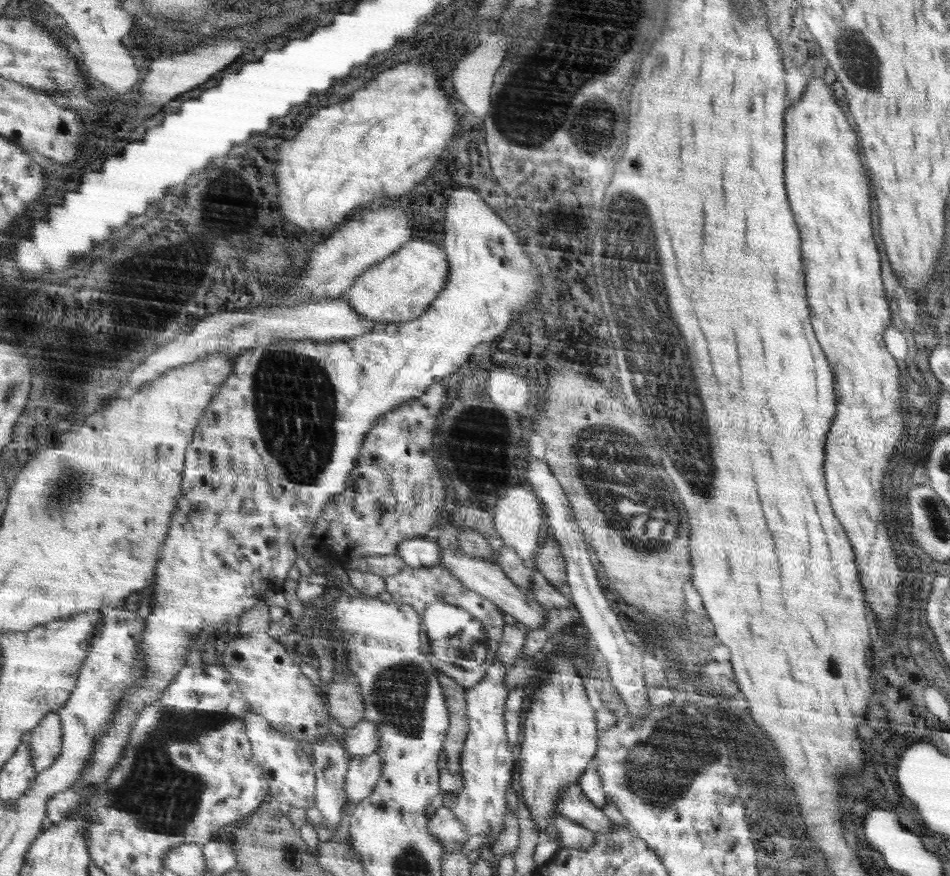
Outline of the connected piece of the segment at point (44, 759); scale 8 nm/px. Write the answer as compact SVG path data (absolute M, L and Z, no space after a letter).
M60 712L50 713L40 727L29 734L32 760L38 772L53 767L65 746L65 729Z

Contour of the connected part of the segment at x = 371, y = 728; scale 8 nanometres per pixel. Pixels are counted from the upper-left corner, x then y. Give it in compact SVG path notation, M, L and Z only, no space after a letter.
M365 718L346 729L346 734L342 736L343 749L349 754L349 758L356 756L368 756L374 753L379 745L379 736L374 722Z

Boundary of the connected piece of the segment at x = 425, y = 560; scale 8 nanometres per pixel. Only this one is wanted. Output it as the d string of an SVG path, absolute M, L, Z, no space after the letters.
M414 537L402 541L397 546L397 555L403 558L404 564L412 568L431 567L440 565L442 548L436 539L427 537Z

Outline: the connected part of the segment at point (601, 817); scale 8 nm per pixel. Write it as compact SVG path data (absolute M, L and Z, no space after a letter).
M577 784L566 786L565 791L561 792L561 799L557 802L556 809L558 814L585 826L594 833L609 833L611 831L611 826L616 825L604 815L602 808L594 806L594 804L582 794L582 789Z

